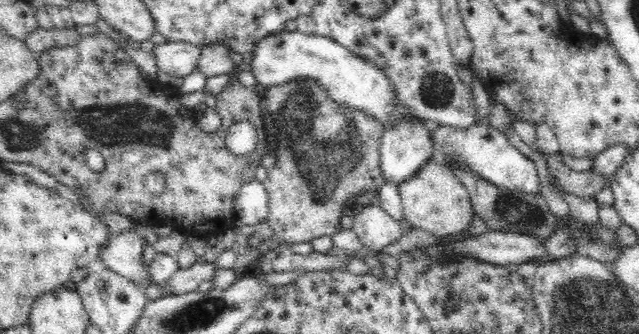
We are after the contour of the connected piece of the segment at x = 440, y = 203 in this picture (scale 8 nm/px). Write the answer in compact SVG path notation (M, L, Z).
M433 158L417 171L409 180L398 187L404 215L413 228L419 228L435 237L449 237L467 232L473 217L476 215L472 205L472 197L468 189L460 183L451 167L435 162Z

